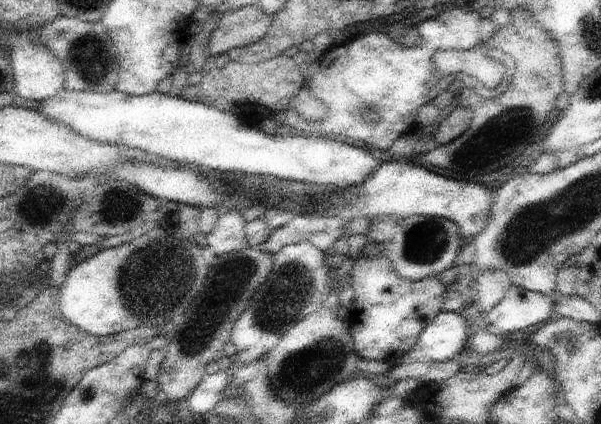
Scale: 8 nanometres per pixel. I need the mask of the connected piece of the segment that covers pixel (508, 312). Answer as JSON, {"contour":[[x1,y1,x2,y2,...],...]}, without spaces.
{"contour":[[511,284,504,299,488,313,488,321,500,331,510,333,554,318,553,307,550,296]]}

